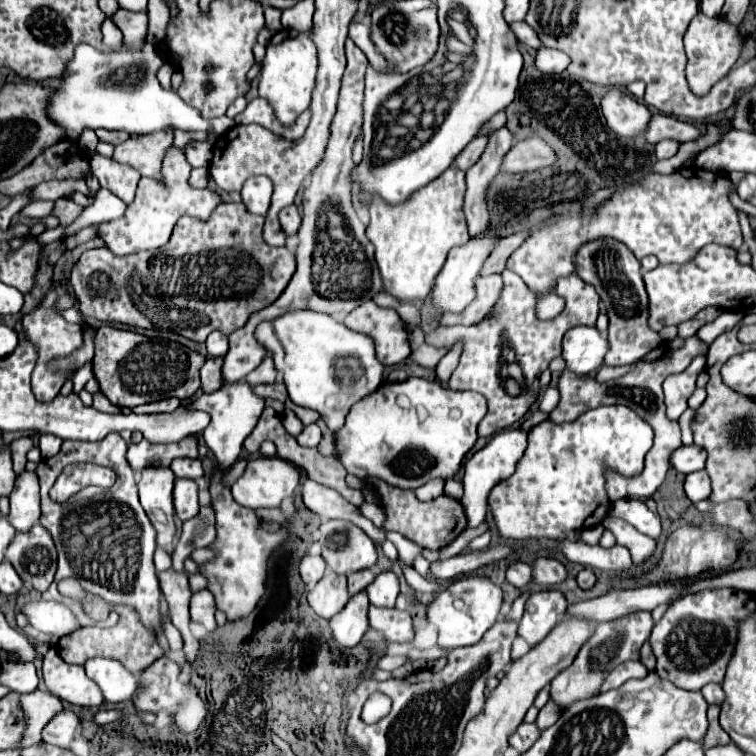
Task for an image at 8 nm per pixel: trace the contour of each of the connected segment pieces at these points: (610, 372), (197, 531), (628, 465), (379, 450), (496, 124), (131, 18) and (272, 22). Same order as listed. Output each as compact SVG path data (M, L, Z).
M631 365L629 367L601 367L599 369L599 373L597 373L597 381L609 381L609 379L617 379L617 377L621 377L621 375L625 375L627 371L631 369Z
M209 503L199 509L199 515L195 519L183 523L183 533L173 551L173 567L177 571L183 571L183 561L191 557L193 549L209 547L213 541L215 541L215 511Z
M607 405L589 409L569 423L557 425L547 419L529 431L527 441L529 445L525 449L525 455L517 463L517 471L489 493L489 509L493 513L497 533L505 541L515 543L525 543L531 539L565 541L567 533L583 531L605 521L611 511L611 501L605 489L605 471L611 469L623 477L641 475L643 459L653 445L653 429L641 417L637 417L633 409L623 405Z
M409 377L403 383L383 383L381 389L361 399L347 415L345 425L333 433L335 457L347 473L361 479L381 479L399 489L417 489L431 479L453 479L461 461L477 441L477 425L485 415L485 397L473 391L453 391L439 381Z
M505 110L499 111L492 118L491 121L488 122L488 129L485 128L485 125L479 130L476 137L486 134L487 132L494 131L495 129L499 129L506 124L507 116Z
M119 9L113 15L113 23L123 31L123 43L141 47L147 41L148 13L131 13L125 9Z
M265 7L265 25L271 33L277 33L281 29L281 11L273 7Z

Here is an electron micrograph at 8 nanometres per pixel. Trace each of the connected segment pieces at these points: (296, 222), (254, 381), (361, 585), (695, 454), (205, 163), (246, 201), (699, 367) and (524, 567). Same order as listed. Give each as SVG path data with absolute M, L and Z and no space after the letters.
M295 205L285 207L285 209L279 213L279 221L281 221L283 231L285 231L289 237L297 235L297 231L299 231L299 227L301 227L301 215L299 215L299 211L297 211Z
M267 355L265 359L263 359L263 363L255 369L255 371L251 371L249 375L247 375L247 383L249 385L259 385L259 383L273 383L275 379L277 379L277 369L275 369L275 363L273 363L273 359L269 359L271 355Z
M365 569L365 571L361 571L361 573L351 573L349 577L347 577L347 591L349 591L349 595L353 597L353 595L357 595L361 589L365 589L371 581L373 581L373 573L369 571L369 569Z
M681 445L679 449L675 449L669 457L669 463L675 471L679 473L693 473L693 471L701 471L705 467L705 459L707 459L707 453L697 447L697 445Z
M189 143L185 147L185 157L191 163L191 167L209 167L211 145L209 143Z
M253 177L253 179L245 181L245 185L241 189L243 205L249 209L249 213L263 217L269 209L271 193L273 193L273 185L267 177Z
M705 355L695 357L683 373L669 375L669 379L665 379L663 391L669 419L679 419L679 415L687 409L687 399L695 389L695 379L703 369L705 369Z
M513 563L509 569L507 569L507 581L525 591L531 583L533 583L533 567L527 565L527 563Z

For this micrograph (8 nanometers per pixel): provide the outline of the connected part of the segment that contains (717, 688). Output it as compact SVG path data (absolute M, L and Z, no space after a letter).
M717 683L705 685L705 687L701 689L701 693L703 693L703 697L705 697L705 701L707 701L709 705L721 705L721 703L725 701L725 693L723 693L721 685L717 685Z

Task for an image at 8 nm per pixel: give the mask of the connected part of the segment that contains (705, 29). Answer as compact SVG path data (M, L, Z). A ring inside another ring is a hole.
M697 13L685 33L685 55L687 55L687 81L693 93L701 95L711 89L713 83L719 81L739 59L743 49L743 35L739 25L733 25L719 17L707 17L703 13Z

